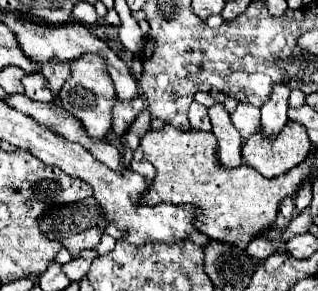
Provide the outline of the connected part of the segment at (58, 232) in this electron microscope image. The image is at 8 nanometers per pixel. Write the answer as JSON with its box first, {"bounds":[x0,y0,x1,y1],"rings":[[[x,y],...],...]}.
{"bounds":[38,199,106,257],"rings":[[[96,199],[56,205],[38,219],[42,233],[62,243],[72,257],[78,257],[84,249],[94,249],[104,233],[106,219]]]}

